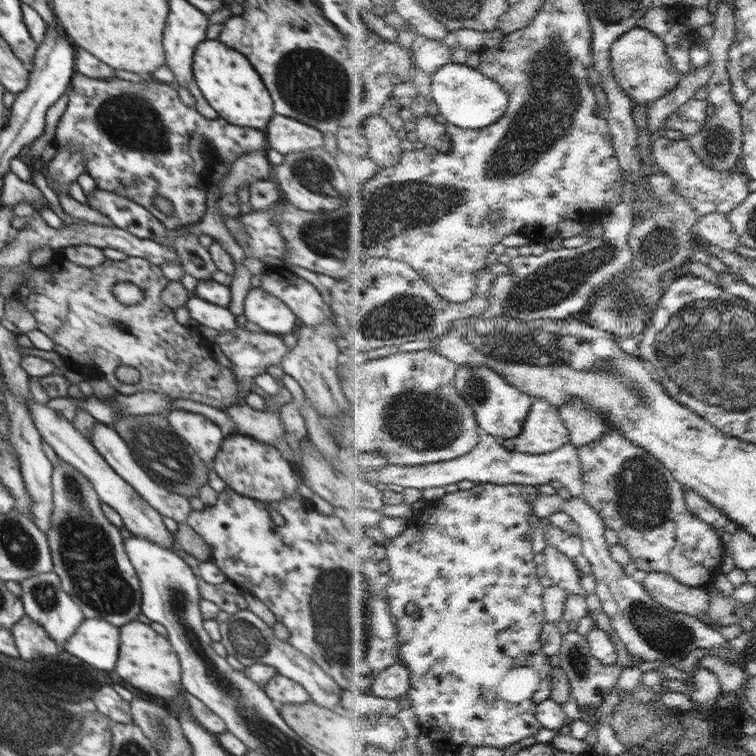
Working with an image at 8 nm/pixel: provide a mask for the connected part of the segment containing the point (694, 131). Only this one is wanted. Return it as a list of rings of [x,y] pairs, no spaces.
[[[696,98],[687,102],[672,119],[666,123],[666,129],[675,128],[692,138],[697,135],[706,125],[708,120],[708,108],[712,105],[711,100],[698,100]]]

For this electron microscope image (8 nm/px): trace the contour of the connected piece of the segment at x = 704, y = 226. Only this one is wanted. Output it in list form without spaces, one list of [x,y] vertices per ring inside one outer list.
[[[720,210],[701,215],[698,230],[698,234],[706,242],[714,243],[729,251],[738,250],[738,246],[743,244],[742,237],[736,233],[729,215]]]

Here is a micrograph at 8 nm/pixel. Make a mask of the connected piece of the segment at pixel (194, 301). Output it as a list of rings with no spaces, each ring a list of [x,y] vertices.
[[[190,296],[185,302],[190,316],[210,328],[219,330],[220,333],[238,328],[236,324],[236,316],[227,308],[206,302],[197,296]]]

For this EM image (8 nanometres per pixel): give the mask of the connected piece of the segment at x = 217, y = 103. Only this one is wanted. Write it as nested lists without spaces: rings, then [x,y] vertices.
[[[204,39],[194,53],[194,77],[208,104],[230,124],[264,130],[274,115],[272,98],[264,88],[258,72],[240,52],[228,48],[218,39]]]

